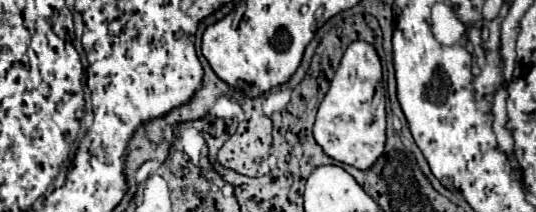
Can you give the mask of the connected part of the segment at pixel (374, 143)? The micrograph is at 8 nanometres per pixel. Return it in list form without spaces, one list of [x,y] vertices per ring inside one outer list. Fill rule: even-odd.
[[[355,40],[345,50],[341,64],[331,80],[329,92],[317,110],[313,136],[317,144],[331,158],[357,166],[359,170],[369,168],[377,156],[381,156],[386,142],[385,92],[379,86],[383,78],[381,58],[373,44]]]

